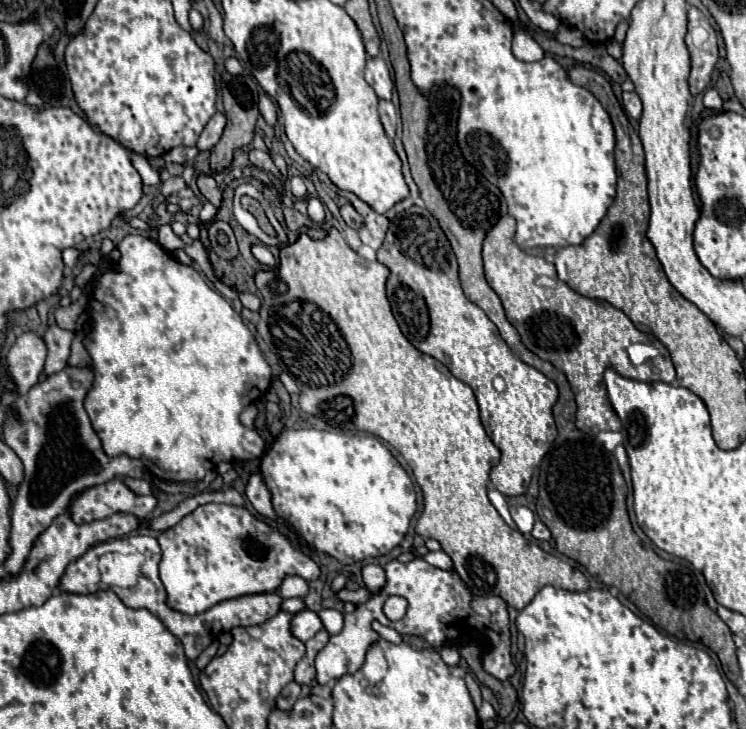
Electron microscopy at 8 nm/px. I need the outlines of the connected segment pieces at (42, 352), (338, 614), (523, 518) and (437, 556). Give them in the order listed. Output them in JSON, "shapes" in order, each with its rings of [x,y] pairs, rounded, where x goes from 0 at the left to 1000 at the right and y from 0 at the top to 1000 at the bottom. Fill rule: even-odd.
{"shapes":[[[[29,457],[21,465],[8,490],[11,512],[21,528],[21,542],[38,539],[38,534],[51,525],[51,517],[59,506],[62,484],[62,468],[48,457]]],[[[432,835],[432,838],[429,838],[429,849],[432,849],[432,855],[434,855],[434,863],[437,863],[442,871],[450,871],[450,868],[458,863],[458,855],[461,855],[458,838],[453,838],[453,835]]],[[[686,693],[684,704],[686,704],[686,712],[689,712],[694,728],[708,737],[710,728],[713,728],[713,720],[716,720],[716,704],[708,695],[700,695],[700,693]]],[[[574,756],[571,761],[566,761],[566,767],[582,778],[590,778],[590,781],[606,781],[606,767],[595,759],[595,756]]]]}

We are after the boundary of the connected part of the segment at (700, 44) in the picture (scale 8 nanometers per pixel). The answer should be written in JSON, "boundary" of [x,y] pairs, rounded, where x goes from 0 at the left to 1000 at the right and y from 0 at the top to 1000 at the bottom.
{"boundary":[[[925,10],[922,15],[920,62],[928,78],[925,128],[936,130],[944,128],[944,122],[952,114],[954,95],[962,84],[962,62],[960,62],[960,43],[933,10]]]}

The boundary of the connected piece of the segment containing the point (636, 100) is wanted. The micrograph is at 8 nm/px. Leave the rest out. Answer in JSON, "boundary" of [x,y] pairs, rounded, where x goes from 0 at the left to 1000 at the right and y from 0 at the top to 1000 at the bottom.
{"boundary":[[[836,128],[834,139],[836,139],[836,147],[845,155],[845,160],[858,163],[858,158],[861,158],[861,139],[858,139],[858,133],[853,128]]]}

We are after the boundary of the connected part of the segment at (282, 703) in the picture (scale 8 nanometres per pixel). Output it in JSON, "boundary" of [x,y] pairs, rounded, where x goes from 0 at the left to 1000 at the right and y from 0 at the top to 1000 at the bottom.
{"boundary":[[[389,934],[389,937],[381,942],[381,948],[375,951],[375,956],[370,959],[370,970],[386,975],[399,956],[402,956],[402,940],[399,940],[397,934]]]}

